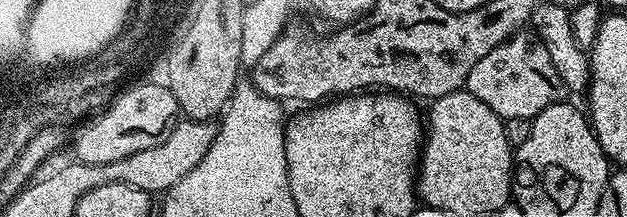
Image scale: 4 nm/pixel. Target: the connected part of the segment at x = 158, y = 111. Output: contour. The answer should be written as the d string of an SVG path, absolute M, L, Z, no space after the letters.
M145 82L142 86L133 86L125 91L122 89L100 114L78 125L71 138L72 157L83 164L109 164L159 145L178 122L179 111L168 85L158 82Z

